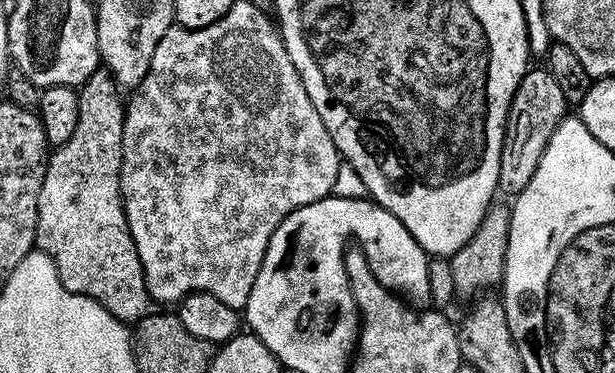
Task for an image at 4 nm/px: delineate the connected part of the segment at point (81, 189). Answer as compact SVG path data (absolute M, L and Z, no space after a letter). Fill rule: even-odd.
M105 70L93 72L77 89L77 94L80 116L76 118L76 130L68 142L57 145L49 153L44 186L40 186L36 248L52 258L60 282L68 291L100 302L100 306L104 306L104 310L111 312L117 320L137 322L155 311L156 301L146 289L142 263L136 254L122 205L120 174L122 127L126 117L124 96L114 77Z

